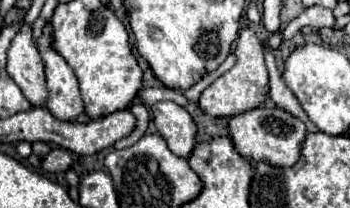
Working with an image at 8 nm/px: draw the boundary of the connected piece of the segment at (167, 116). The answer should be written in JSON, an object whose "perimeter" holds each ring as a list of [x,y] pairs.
{"perimeter":[[[158,101],[152,105],[150,111],[170,151],[186,159],[194,147],[194,135],[196,135],[196,125],[188,115],[188,111],[176,105],[174,101]]]}

